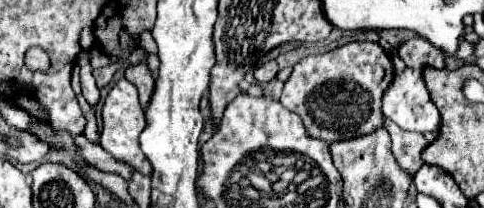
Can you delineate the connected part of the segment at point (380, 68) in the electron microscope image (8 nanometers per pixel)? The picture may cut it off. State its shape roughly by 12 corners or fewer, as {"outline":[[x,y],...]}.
{"outline":[[378,42],[300,60],[280,102],[332,144],[382,128]]}

